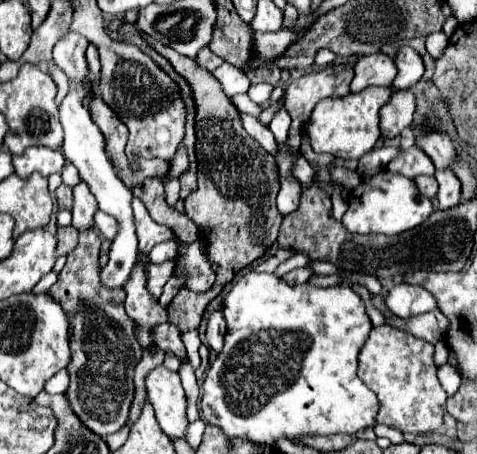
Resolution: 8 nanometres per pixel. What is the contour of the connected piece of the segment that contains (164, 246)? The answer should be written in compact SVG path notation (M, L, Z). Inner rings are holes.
M175 239L163 241L163 243L155 245L155 249L149 253L149 259L151 259L151 263L163 263L167 259L175 259L177 249L179 249L179 243Z

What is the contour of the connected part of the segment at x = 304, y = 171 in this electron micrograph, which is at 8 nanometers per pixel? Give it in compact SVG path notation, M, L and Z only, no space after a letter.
M299 157L299 163L295 165L295 177L301 181L301 183L311 183L315 171L311 169L311 165L307 163L305 157Z

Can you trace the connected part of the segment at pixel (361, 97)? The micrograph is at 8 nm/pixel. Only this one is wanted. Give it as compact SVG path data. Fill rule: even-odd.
M369 87L361 93L349 93L339 99L323 99L315 105L305 125L305 135L315 153L329 153L341 159L359 159L375 147L381 137L379 131L379 109L391 97L389 87Z

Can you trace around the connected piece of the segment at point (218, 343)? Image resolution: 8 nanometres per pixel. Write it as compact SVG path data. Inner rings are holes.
M213 311L209 315L207 321L207 331L205 331L205 343L209 349L213 349L215 353L221 351L223 347L223 337L225 337L225 323L223 323L223 315L219 315L219 311Z

